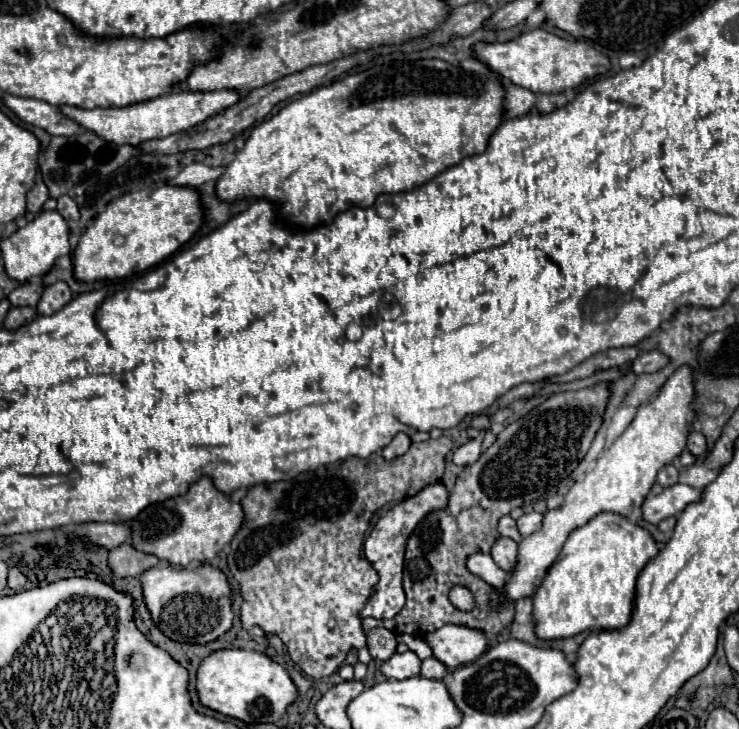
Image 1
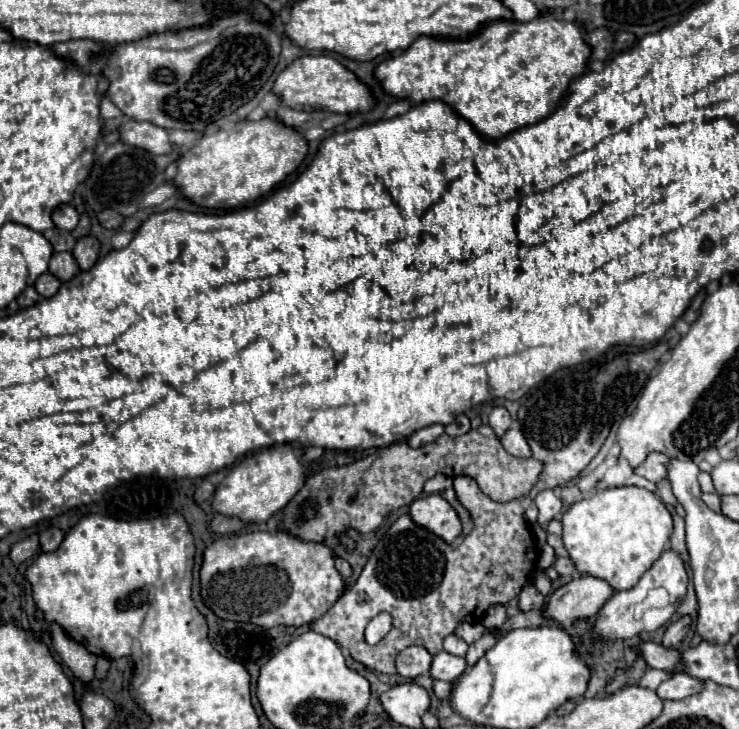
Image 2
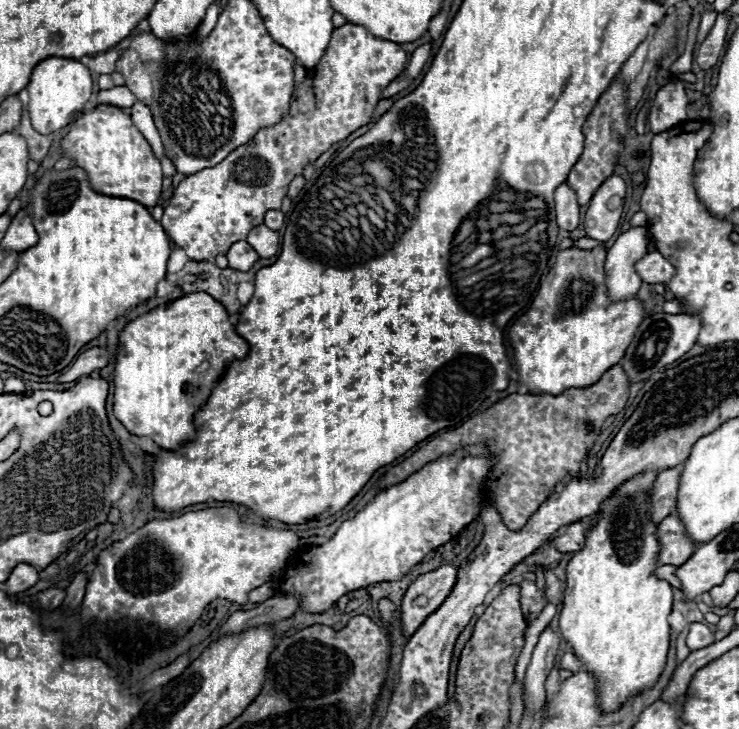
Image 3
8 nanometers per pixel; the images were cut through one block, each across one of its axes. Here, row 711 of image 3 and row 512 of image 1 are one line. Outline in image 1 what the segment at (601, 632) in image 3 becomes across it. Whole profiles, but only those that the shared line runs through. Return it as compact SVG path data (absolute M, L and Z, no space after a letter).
M600 512L588 524L576 528L568 536L558 560L550 566L548 574L544 576L540 588L534 594L536 636L542 640L568 638L584 630L612 630L628 624L632 614L636 578L644 568L644 564L656 554L658 554L658 544L652 538L652 534L646 528L632 524L628 518L616 512Z

